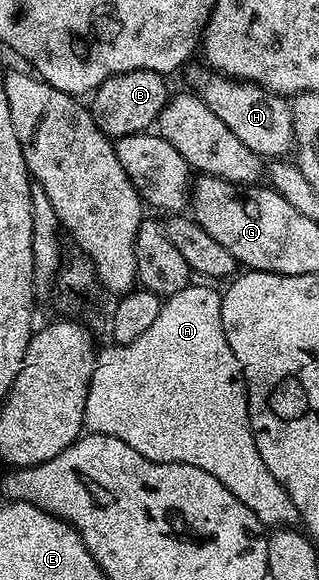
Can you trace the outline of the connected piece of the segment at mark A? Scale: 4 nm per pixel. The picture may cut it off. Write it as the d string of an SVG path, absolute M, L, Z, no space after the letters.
M190 283L183 291L175 291L175 295L162 300L159 315L143 335L130 345L109 343L98 352L87 391L84 428L123 439L127 447L135 447L139 455L152 461L174 461L207 471L266 527L296 526L301 516L295 503L291 503L291 495L271 475L267 463L263 463L263 455L259 455L259 447L255 447L249 422L249 390L245 388L239 359L235 359L235 351L227 344L227 335L223 335L221 293L209 285L212 284Z

